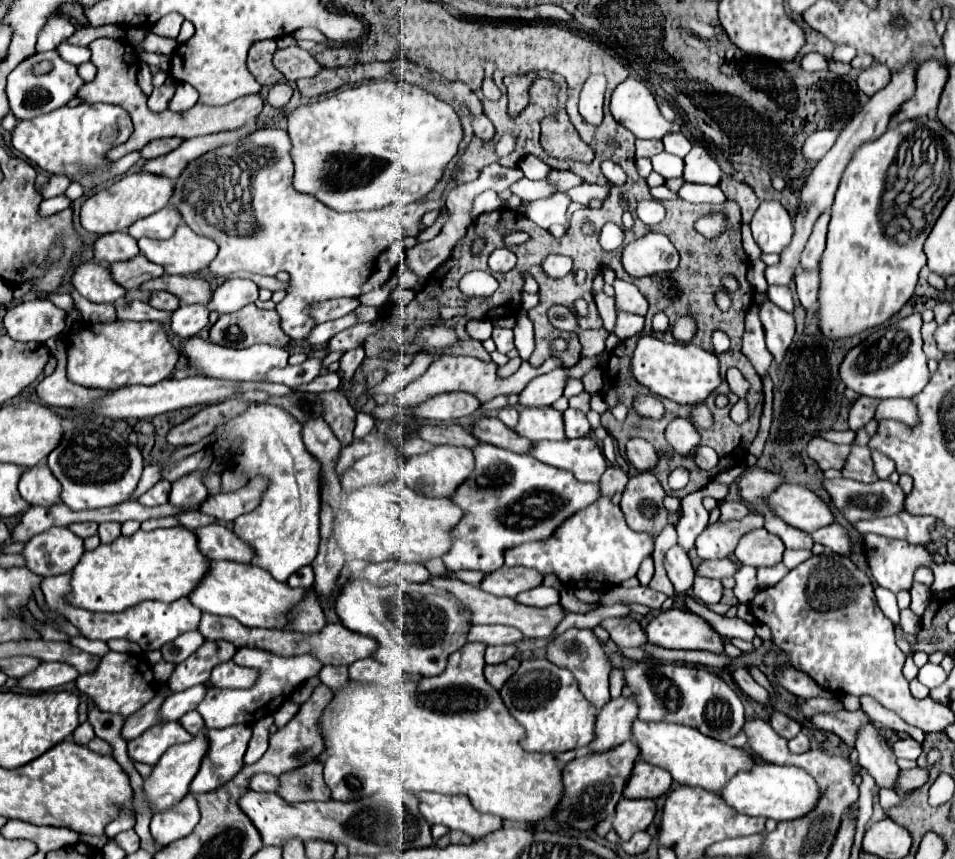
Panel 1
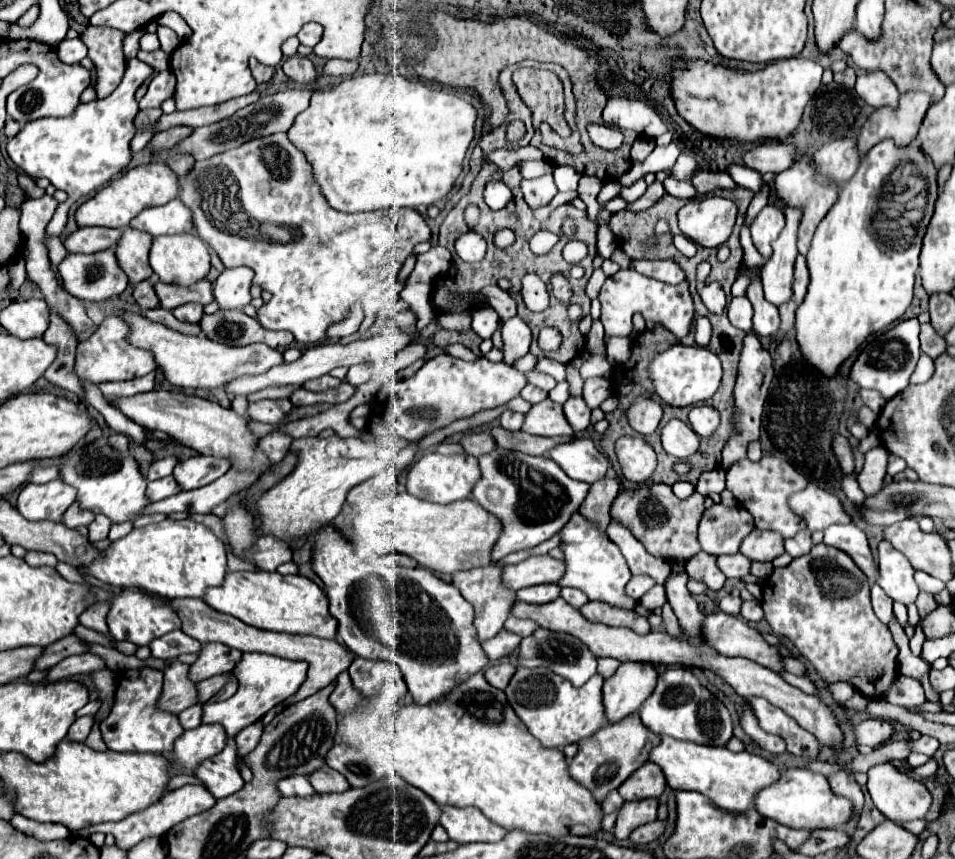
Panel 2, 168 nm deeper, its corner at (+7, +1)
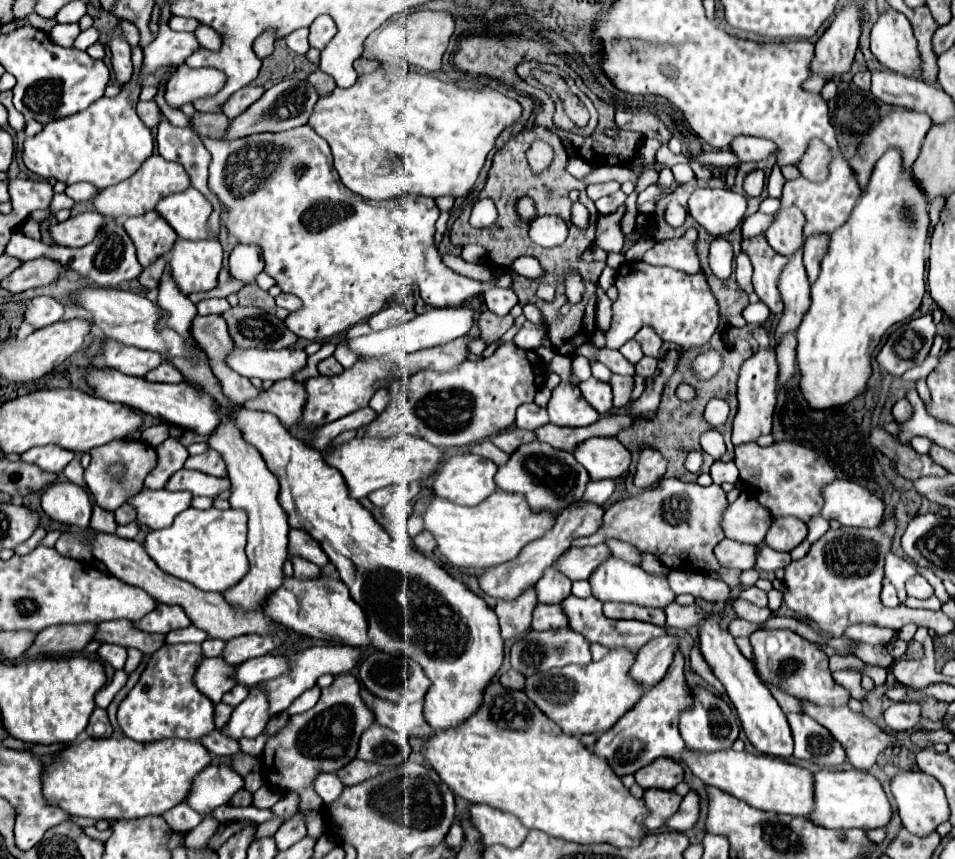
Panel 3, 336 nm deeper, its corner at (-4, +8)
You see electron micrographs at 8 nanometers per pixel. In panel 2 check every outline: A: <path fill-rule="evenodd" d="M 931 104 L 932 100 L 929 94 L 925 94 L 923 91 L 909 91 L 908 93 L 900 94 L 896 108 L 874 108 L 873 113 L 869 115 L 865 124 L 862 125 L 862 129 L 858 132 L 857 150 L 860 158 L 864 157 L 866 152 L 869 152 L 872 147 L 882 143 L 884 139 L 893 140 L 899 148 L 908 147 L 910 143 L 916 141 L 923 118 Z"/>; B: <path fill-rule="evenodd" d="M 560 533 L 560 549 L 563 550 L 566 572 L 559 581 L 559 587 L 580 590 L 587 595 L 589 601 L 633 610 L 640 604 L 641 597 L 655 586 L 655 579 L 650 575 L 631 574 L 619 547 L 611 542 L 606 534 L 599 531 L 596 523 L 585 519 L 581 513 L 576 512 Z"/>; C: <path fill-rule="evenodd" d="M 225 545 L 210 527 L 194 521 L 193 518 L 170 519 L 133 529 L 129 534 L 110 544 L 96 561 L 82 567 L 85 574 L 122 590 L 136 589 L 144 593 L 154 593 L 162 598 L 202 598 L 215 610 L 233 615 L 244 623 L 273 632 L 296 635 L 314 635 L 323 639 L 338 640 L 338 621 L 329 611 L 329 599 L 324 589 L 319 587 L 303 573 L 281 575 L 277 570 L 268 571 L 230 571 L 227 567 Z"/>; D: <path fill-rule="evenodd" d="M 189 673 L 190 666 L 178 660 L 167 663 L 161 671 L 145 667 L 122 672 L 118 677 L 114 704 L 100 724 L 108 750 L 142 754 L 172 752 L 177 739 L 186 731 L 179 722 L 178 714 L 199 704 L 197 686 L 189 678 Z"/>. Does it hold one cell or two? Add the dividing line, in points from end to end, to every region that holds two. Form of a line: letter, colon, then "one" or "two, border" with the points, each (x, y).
A: one
B: two, border (632, 574), (626, 582), (625, 591), (639, 600)
C: two, border (228, 570), (222, 583), (218, 586), (212, 586), (201, 597)
D: two, border (164, 670), (162, 691), (157, 704), (163, 710), (177, 714)

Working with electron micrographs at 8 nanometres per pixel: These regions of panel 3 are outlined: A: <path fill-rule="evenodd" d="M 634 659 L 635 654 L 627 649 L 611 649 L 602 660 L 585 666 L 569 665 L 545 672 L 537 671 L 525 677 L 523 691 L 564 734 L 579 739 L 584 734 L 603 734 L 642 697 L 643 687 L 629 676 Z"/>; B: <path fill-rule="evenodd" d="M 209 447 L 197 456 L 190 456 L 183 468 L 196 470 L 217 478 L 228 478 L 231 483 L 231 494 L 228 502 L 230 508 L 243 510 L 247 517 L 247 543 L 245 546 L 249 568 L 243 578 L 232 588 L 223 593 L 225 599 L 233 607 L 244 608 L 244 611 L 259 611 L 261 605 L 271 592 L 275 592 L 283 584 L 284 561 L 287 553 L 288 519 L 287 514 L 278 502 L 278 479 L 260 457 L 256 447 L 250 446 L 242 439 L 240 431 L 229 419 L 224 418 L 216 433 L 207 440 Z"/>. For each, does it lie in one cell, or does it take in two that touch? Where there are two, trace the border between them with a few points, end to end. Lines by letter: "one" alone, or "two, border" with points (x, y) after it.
A: one
B: two, border (208, 447), (212, 447), (220, 454), (226, 466), (227, 476)

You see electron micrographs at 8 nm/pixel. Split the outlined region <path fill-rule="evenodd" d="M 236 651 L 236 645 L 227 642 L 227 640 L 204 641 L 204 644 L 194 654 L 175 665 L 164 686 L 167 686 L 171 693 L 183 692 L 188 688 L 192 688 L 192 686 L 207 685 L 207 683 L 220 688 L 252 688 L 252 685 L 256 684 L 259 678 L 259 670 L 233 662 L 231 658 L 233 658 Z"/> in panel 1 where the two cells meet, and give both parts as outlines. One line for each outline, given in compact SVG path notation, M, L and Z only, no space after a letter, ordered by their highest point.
M227 640L204 641L204 644L194 654L190 655L183 662L178 663L178 665L175 665L173 671L169 673L168 681L165 682L164 686L167 686L171 693L178 693L188 690L192 686L207 685L213 665L231 660L236 651L236 645L227 642Z
M228 660L213 665L209 684L220 688L245 689L252 688L259 678L259 670L241 666Z

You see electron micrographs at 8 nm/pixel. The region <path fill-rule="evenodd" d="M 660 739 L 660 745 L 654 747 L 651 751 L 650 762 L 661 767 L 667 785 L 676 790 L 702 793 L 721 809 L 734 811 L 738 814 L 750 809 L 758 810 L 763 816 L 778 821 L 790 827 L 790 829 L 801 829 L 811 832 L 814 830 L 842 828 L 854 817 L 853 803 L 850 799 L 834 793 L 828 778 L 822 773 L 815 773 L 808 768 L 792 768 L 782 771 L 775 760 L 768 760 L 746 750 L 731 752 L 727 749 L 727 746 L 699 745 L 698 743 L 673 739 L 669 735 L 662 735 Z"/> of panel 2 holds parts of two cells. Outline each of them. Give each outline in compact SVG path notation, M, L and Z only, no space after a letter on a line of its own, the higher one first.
M660 736L661 743L654 747L650 754L650 762L659 767L665 775L666 783L676 790L696 791L711 799L721 809L744 813L754 809L754 800L762 790L781 779L782 770L775 760L768 760L746 750L731 752L727 746L712 747L699 745Z
M808 768L784 770L777 783L773 783L773 786L767 787L757 795L754 800L754 810L790 829L811 832L842 828L854 817L854 805L850 799L834 793L825 775L815 773Z

